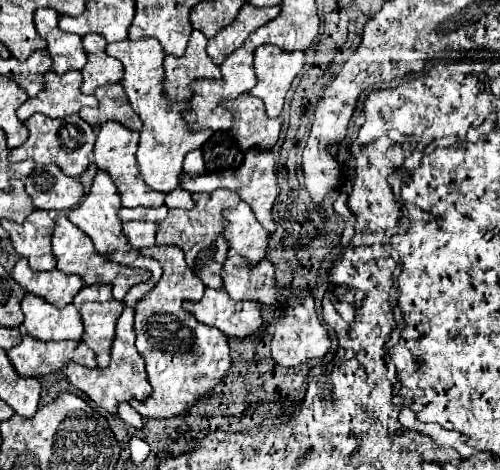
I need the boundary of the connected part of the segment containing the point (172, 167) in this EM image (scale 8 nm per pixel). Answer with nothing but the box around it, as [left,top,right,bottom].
[106,38,212,192]

